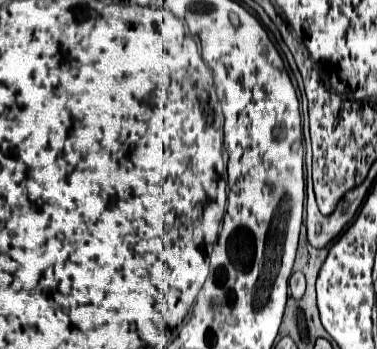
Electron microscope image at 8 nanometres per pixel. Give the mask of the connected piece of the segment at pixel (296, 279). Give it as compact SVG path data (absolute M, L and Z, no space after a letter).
M292 273L290 277L290 291L292 291L292 297L294 299L300 299L304 295L304 289L306 289L306 281L304 281L304 275L302 273Z

